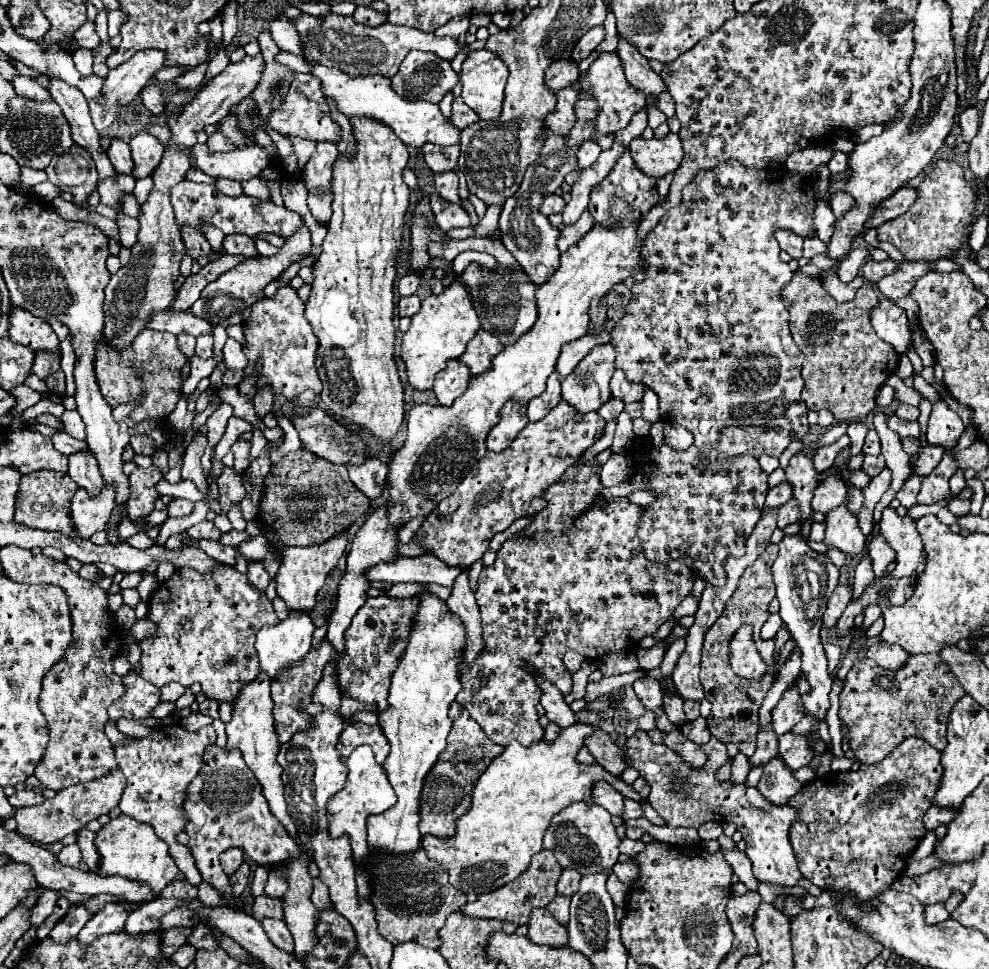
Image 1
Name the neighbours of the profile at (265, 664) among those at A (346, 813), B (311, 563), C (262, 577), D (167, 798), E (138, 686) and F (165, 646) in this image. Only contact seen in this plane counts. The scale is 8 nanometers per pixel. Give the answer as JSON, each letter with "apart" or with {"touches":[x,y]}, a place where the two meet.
{"A":"apart","B":{"touches":[300,609]},"C":"apart","D":"apart","E":"apart","F":{"touches":[255,641]}}

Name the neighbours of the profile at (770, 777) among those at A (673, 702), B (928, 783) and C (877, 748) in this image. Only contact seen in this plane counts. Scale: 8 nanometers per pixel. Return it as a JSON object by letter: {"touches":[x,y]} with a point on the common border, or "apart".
{"A":"apart","B":{"touches":[795,793]},"C":"apart"}

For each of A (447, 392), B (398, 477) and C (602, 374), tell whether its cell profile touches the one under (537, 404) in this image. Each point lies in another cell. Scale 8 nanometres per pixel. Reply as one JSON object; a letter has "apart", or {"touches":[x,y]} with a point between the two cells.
{"A":"apart","B":{"touches":[544,390]},"C":{"touches":[561,390]}}

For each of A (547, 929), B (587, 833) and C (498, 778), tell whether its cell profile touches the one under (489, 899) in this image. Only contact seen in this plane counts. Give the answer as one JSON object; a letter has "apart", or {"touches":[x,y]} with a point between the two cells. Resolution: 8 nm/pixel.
{"A":{"touches":[532,910]},"B":{"touches":[554,856]},"C":{"touches":[514,878]}}

